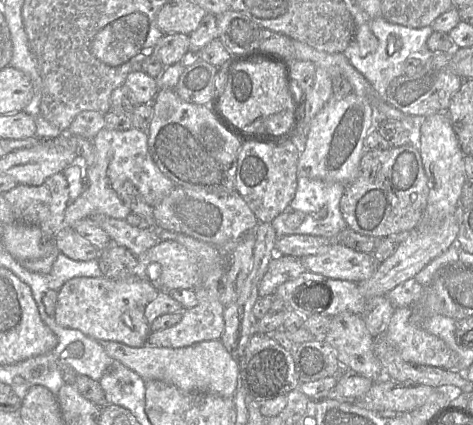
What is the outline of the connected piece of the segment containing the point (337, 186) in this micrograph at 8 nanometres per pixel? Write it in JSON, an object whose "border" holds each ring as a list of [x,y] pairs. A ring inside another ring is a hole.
{"border":[[[307,177],[297,178],[297,188],[293,200],[287,210],[303,212],[305,218],[301,225],[295,229],[289,228],[285,224],[287,210],[278,215],[271,223],[276,231],[277,237],[287,235],[313,235],[322,236],[335,240],[337,235],[347,228],[340,209],[340,200],[344,193],[345,185],[338,182],[325,182]]]}

